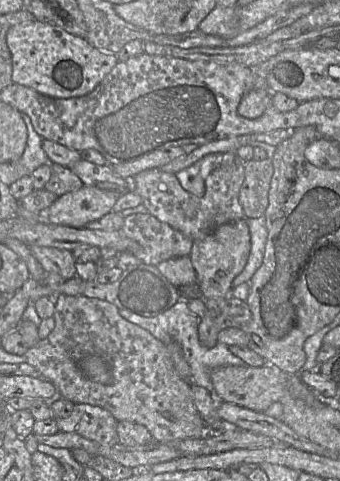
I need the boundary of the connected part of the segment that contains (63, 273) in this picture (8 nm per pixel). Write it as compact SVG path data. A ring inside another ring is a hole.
M30 246L30 250L46 273L55 272L63 280L68 280L77 275L76 262L70 250L45 246Z

